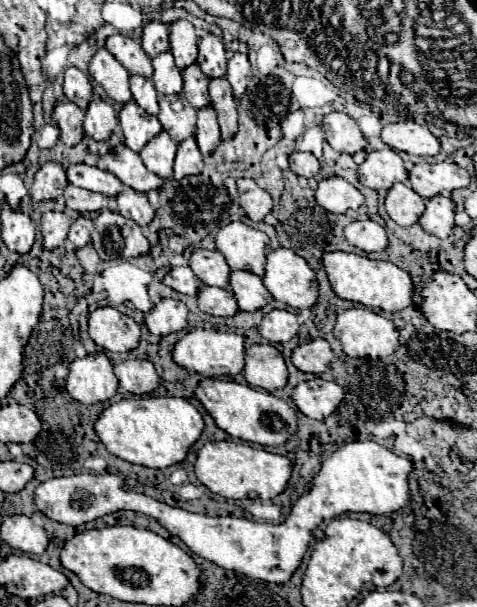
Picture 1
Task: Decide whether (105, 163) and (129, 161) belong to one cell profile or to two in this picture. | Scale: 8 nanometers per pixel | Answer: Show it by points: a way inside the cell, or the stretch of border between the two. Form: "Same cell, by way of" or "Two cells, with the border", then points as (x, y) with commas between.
Same cell, by way of (119, 168)

